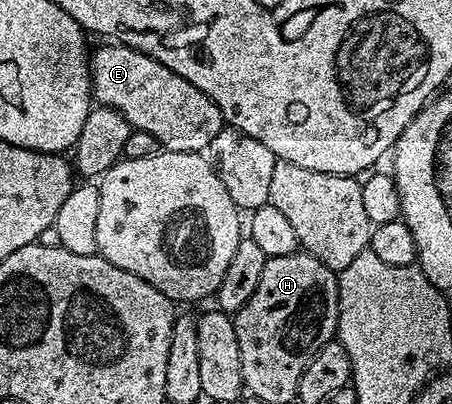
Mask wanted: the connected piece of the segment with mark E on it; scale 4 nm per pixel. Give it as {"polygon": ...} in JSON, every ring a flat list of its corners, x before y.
{"polygon":[[103,44,89,58,91,92,101,106,112,106,131,125,132,130,149,132,164,150,203,152,210,147,213,136,224,129,223,113,189,80,177,76,165,64,145,56,132,46]]}

